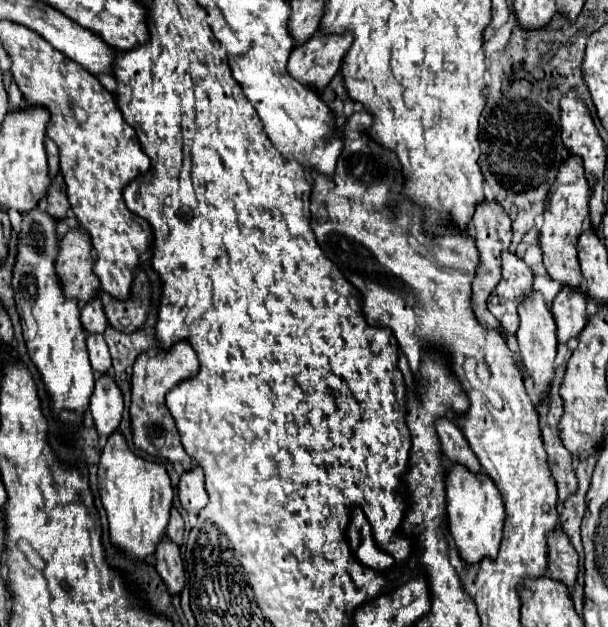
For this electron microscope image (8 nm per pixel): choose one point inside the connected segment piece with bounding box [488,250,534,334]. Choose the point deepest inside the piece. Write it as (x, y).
(517, 278)

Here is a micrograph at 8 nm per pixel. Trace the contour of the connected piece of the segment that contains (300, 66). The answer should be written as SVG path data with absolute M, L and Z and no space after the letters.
M316 32L312 40L292 50L292 58L288 58L288 74L304 86L316 86L316 90L324 90L330 80L340 70L342 58L352 44L352 34L342 36L324 36Z

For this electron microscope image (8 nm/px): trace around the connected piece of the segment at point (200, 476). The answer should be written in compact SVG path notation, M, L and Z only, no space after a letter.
M194 466L190 472L184 472L180 476L178 498L182 508L194 514L198 514L208 504L208 494L204 488L204 472L200 472L198 466Z

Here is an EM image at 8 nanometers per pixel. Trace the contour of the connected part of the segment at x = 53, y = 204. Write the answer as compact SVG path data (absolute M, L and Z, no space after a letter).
M60 174L56 176L54 184L50 186L48 196L46 196L46 202L48 202L46 210L48 210L48 214L52 214L52 218L62 220L62 218L66 216L70 204L68 204L68 198L66 198L66 194L64 194L64 188L62 188L62 176L60 176Z

